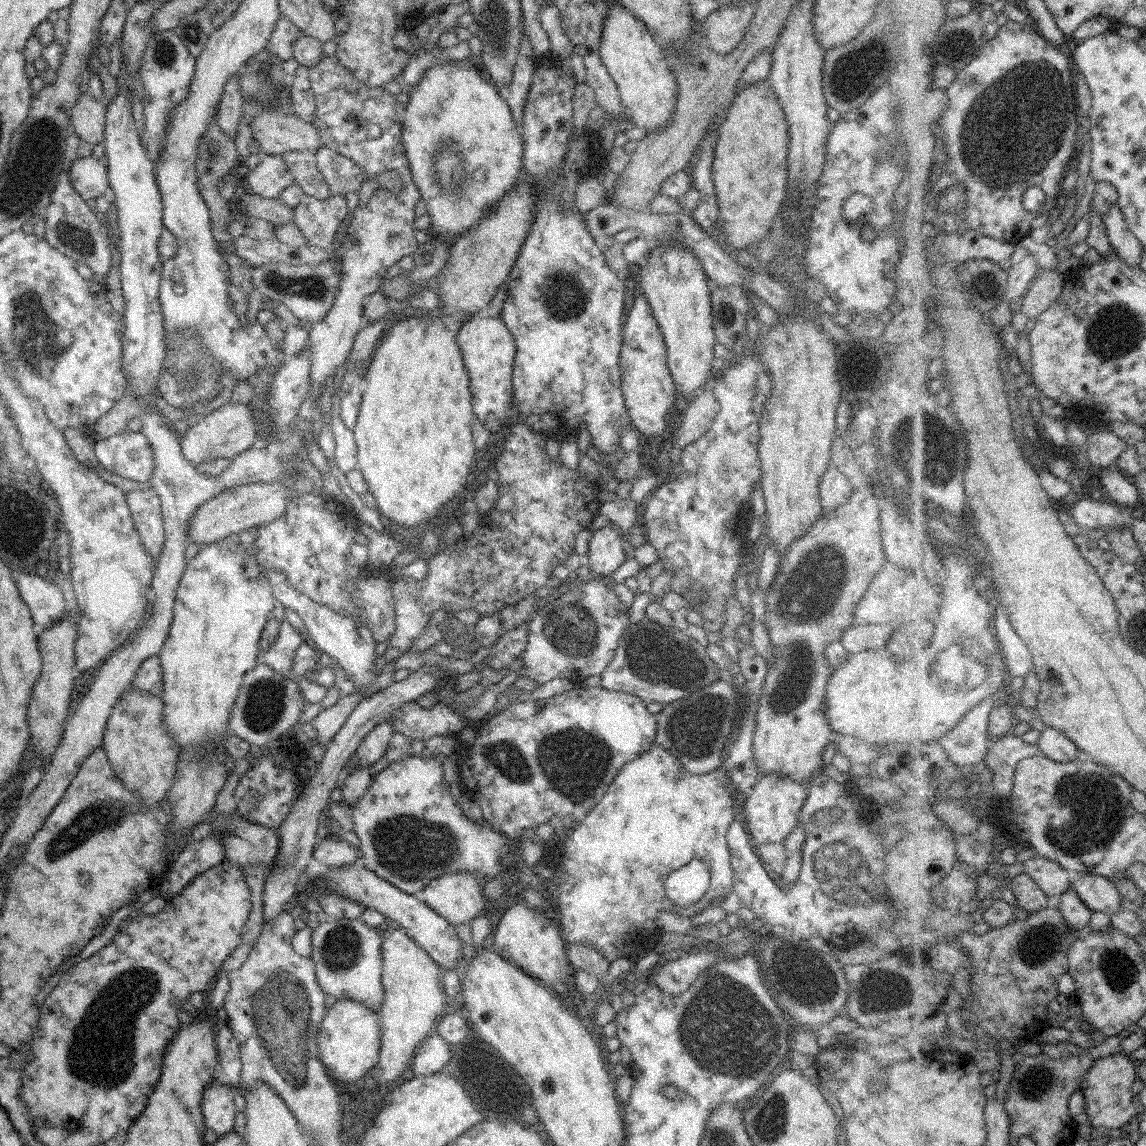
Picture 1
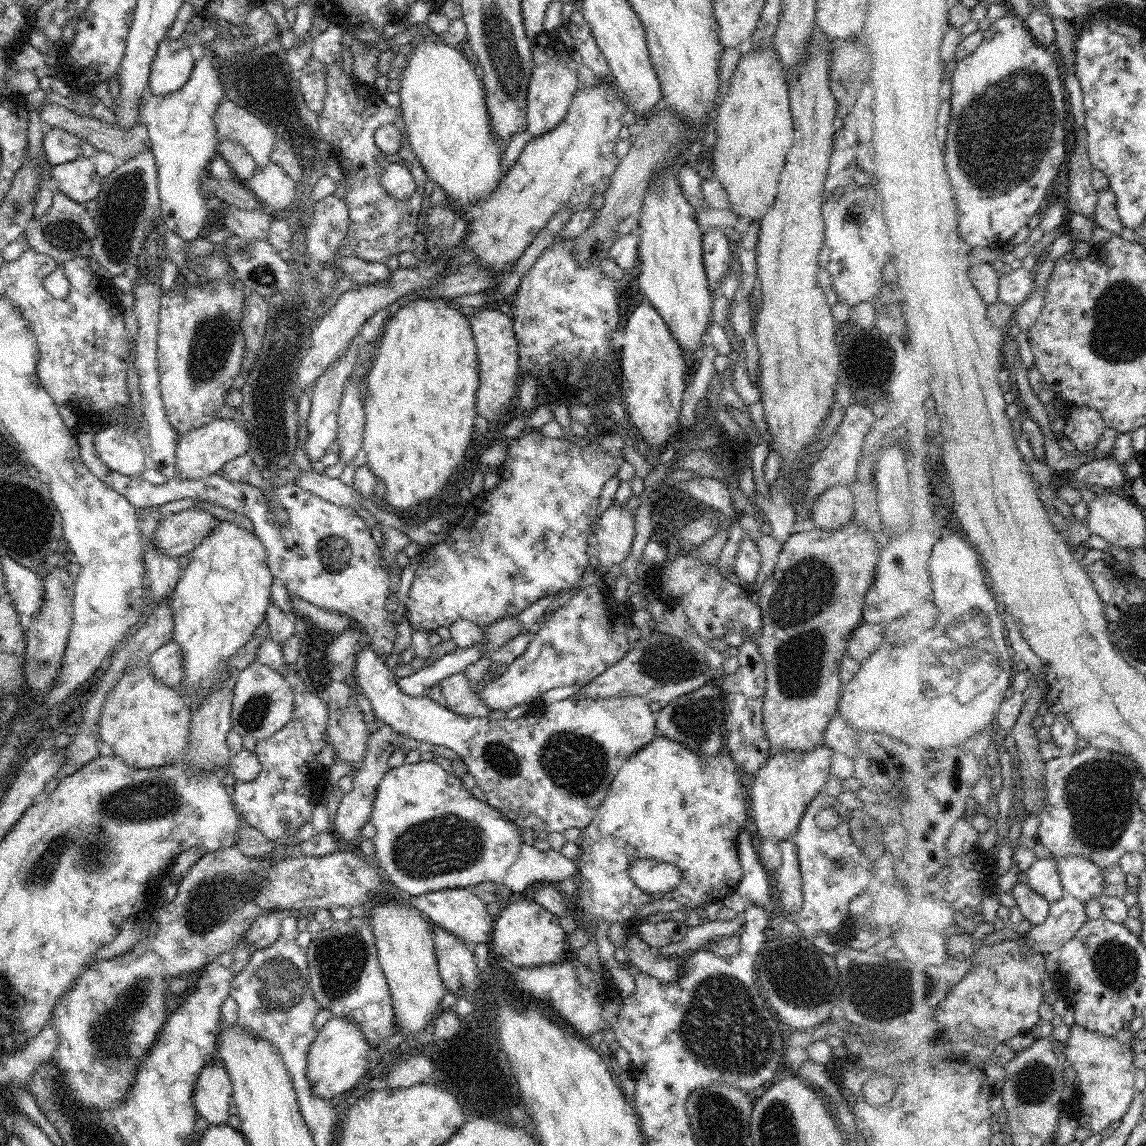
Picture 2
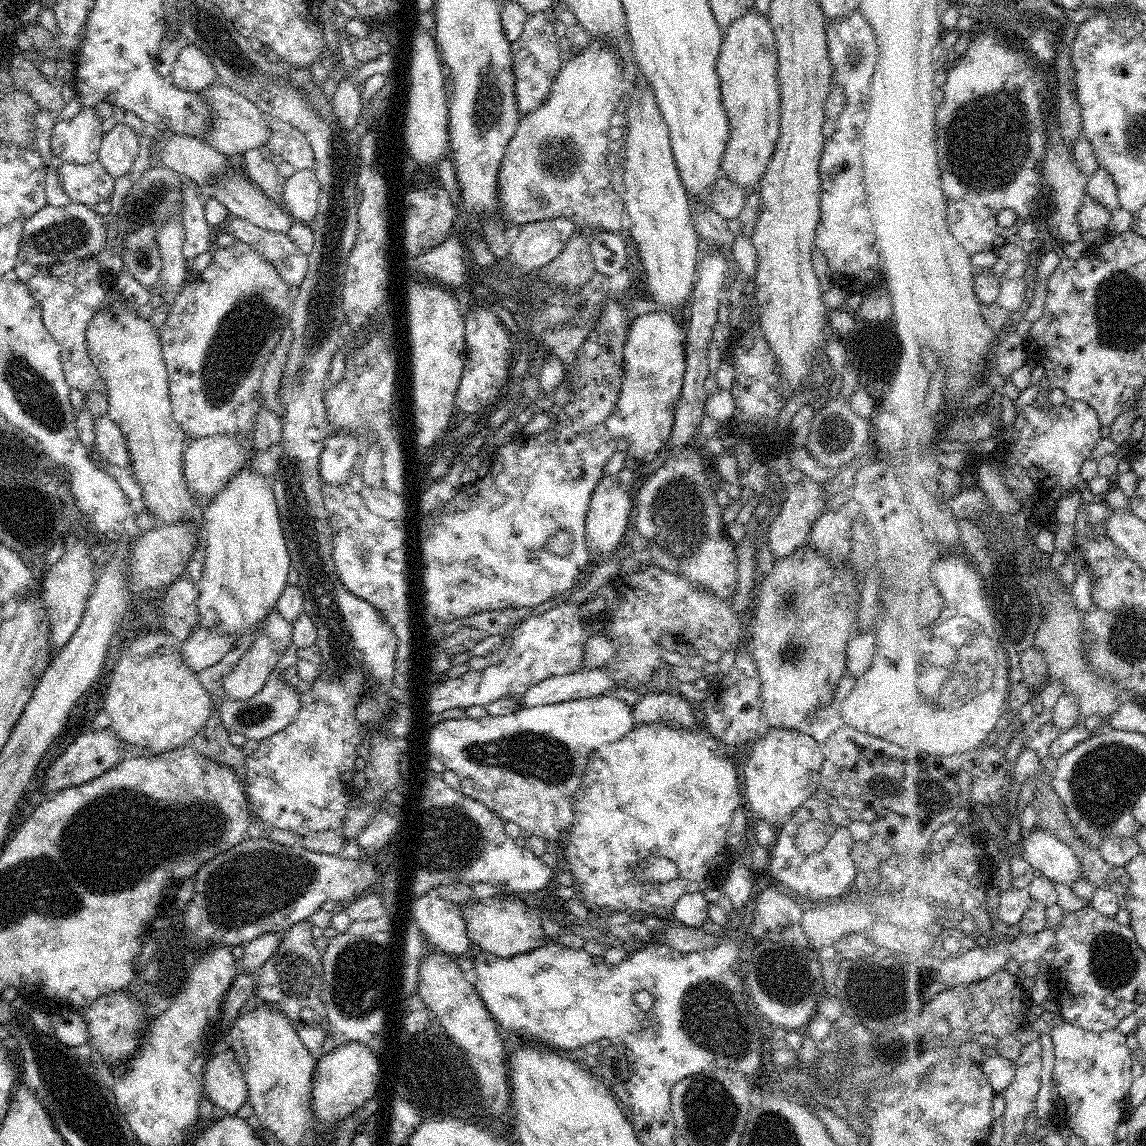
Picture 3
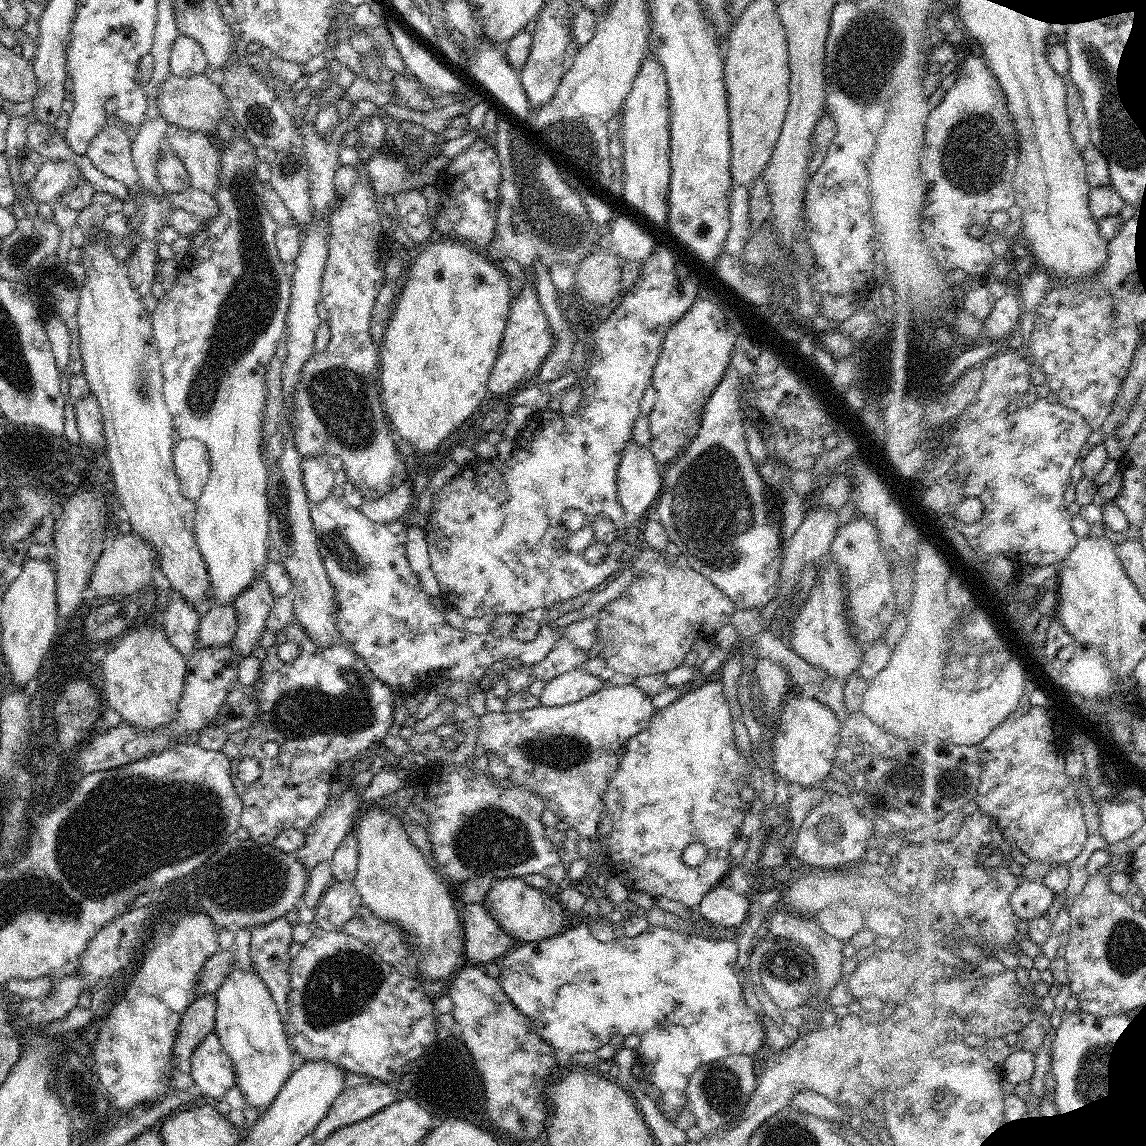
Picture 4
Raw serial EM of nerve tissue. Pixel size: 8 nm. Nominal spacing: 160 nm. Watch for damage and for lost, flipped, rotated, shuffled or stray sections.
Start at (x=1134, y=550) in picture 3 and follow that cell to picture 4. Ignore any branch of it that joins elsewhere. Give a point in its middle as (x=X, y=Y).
(x=1133, y=556)

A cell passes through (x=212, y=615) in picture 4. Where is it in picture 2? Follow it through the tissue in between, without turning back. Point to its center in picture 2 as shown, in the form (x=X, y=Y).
(x=166, y=665)

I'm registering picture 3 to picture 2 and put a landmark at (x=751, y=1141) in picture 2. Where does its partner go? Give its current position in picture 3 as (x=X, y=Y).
(x=742, y=1141)

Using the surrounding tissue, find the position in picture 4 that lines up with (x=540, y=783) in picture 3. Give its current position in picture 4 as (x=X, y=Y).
(x=570, y=778)

